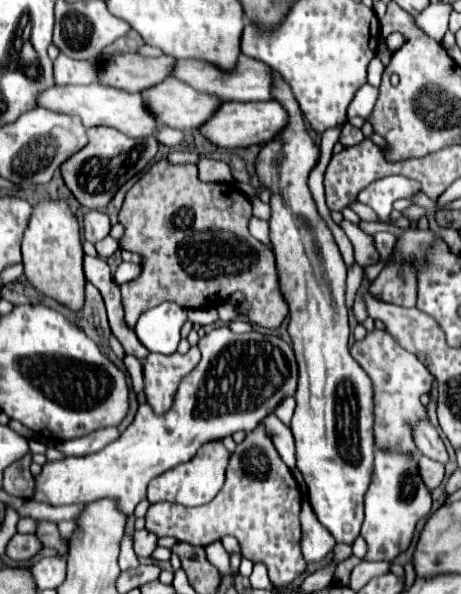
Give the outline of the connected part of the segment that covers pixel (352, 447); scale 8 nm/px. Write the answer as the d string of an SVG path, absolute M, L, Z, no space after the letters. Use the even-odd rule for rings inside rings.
M282 77L276 79L272 93L274 93L274 99L286 107L290 115L290 123L280 135L276 135L270 143L262 147L256 161L256 173L260 181L272 191L270 241L274 245L280 289L290 307L288 333L292 337L292 347L296 351L298 369L300 369L298 391L294 395L296 411L290 423L292 435L296 439L296 459L298 459L296 465L302 471L304 481L308 485L308 501L318 521L332 533L336 543L350 543L352 539L360 535L360 527L364 521L362 499L370 485L370 473L372 473L372 461L374 461L372 381L366 375L366 371L352 359L348 351L350 327L348 327L348 309L346 309L346 297L344 297L346 295L346 263L342 261L340 249L328 225L318 215L314 199L306 185L308 173L314 169L318 161L318 147L308 137L306 127L300 117L300 107Z

